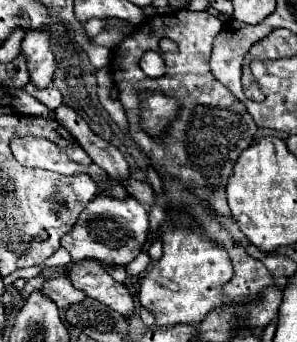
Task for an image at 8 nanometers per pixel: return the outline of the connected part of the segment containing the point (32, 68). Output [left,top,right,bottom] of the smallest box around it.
[21,29,55,87]

